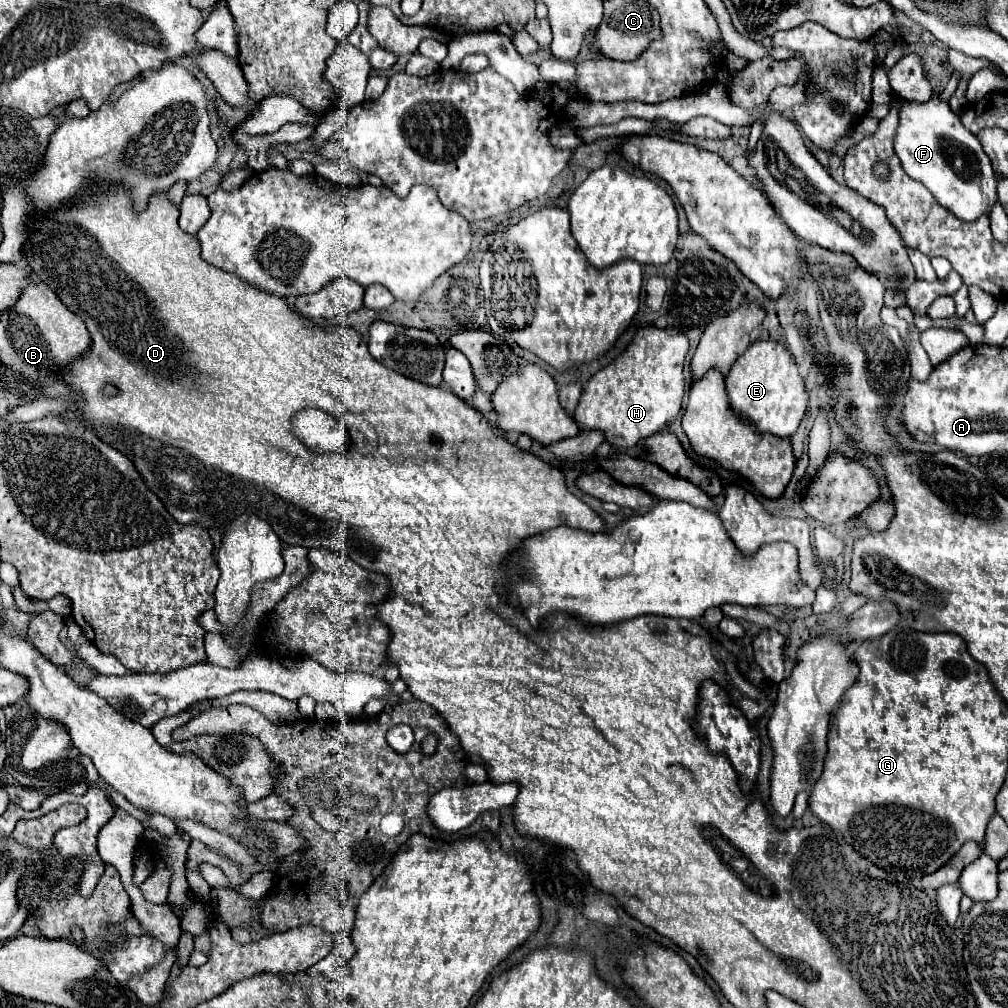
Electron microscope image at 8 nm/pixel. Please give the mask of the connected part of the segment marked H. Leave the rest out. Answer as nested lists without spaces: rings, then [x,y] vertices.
[[[653,322],[639,326],[627,348],[589,378],[573,418],[581,430],[603,430],[607,442],[617,450],[631,448],[641,438],[663,430],[681,410],[687,352],[689,338],[683,332],[659,328]]]

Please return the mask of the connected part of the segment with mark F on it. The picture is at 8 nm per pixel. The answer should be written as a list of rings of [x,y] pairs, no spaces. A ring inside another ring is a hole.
[[[933,94],[927,102],[901,100],[893,146],[905,172],[923,182],[937,202],[957,218],[973,222],[979,214],[991,212],[997,200],[997,182],[991,160],[983,152],[979,140],[961,124],[959,116],[949,108],[949,102],[941,100],[939,94]]]

